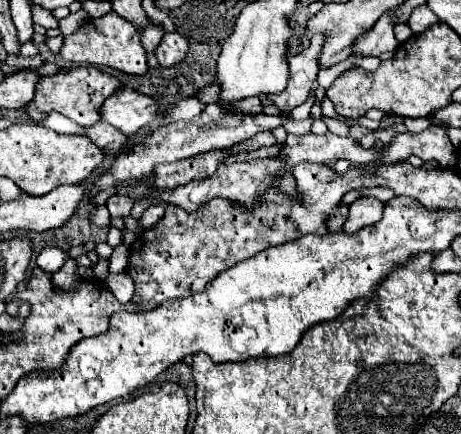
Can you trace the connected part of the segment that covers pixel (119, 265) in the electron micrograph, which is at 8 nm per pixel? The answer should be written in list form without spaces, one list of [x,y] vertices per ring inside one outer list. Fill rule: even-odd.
[[[119,245],[114,248],[114,251],[110,258],[109,273],[119,274],[124,272],[125,266],[127,266],[129,247],[125,245]]]

